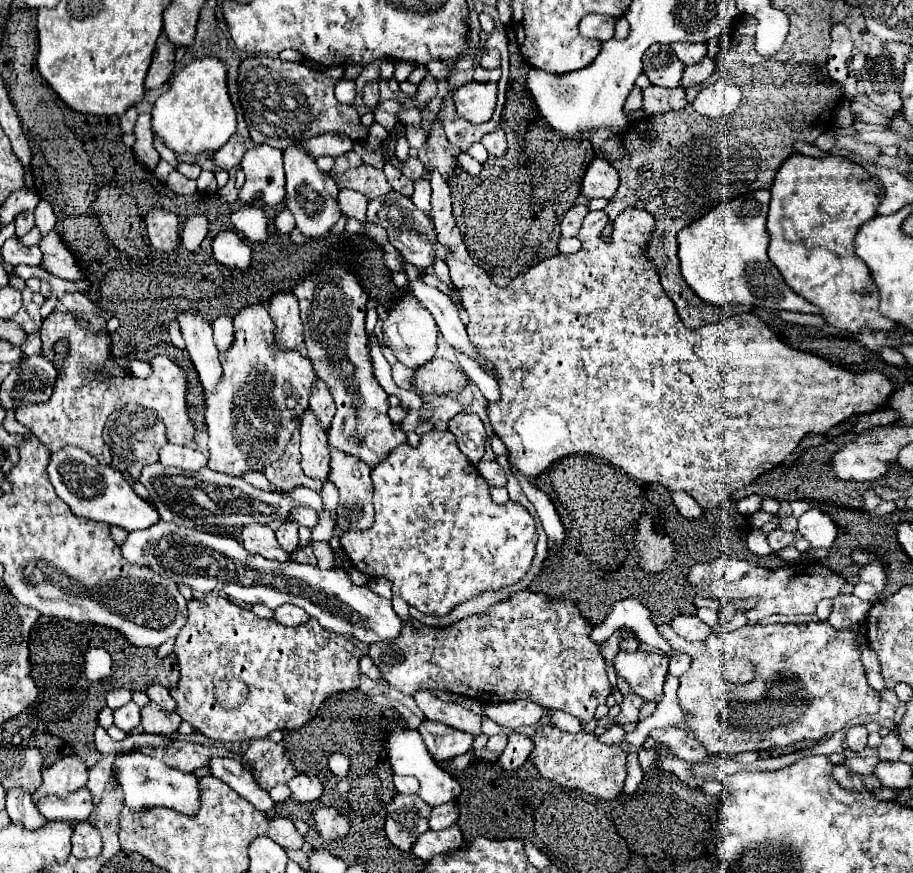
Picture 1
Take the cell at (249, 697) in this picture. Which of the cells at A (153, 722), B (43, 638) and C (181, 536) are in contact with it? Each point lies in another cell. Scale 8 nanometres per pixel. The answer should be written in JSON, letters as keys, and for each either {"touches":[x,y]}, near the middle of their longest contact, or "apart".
{"A":{"touches":[179,715]},"B":{"touches":[178,670]},"C":{"touches":[328,629]}}

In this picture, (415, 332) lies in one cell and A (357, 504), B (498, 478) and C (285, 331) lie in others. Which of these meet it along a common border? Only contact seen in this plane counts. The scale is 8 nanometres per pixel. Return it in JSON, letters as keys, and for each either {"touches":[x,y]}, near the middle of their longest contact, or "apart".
{"A":"apart","B":"apart","C":"apart"}

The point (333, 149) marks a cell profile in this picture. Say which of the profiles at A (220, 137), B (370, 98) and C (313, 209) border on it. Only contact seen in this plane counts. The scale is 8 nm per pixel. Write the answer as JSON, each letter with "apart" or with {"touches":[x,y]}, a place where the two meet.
{"A":"apart","B":"apart","C":{"touches":[306,151]}}

